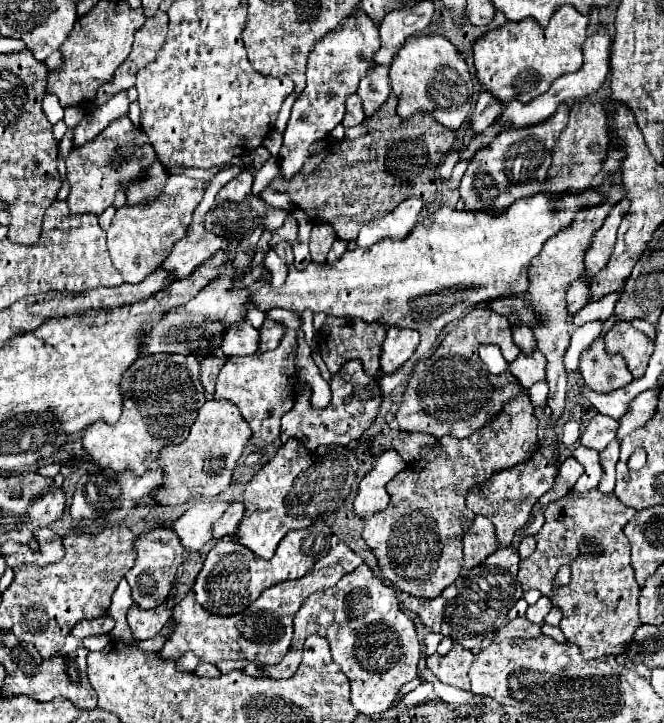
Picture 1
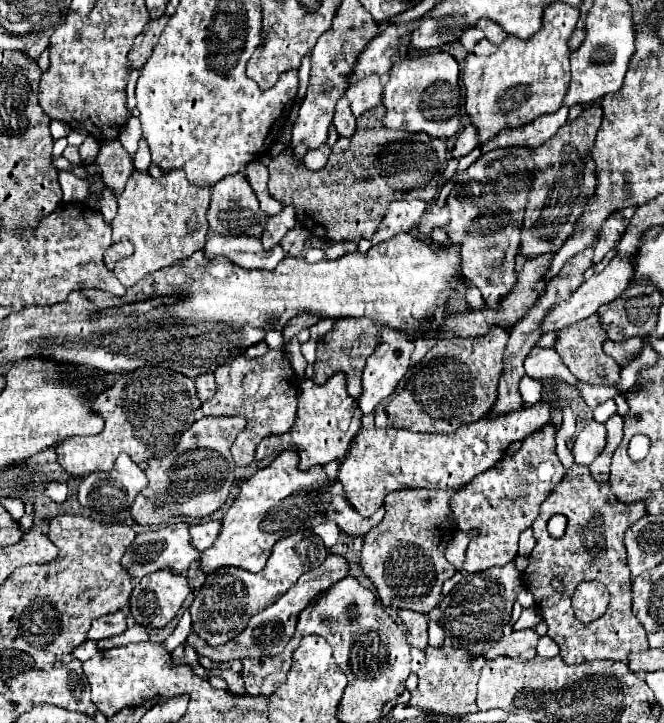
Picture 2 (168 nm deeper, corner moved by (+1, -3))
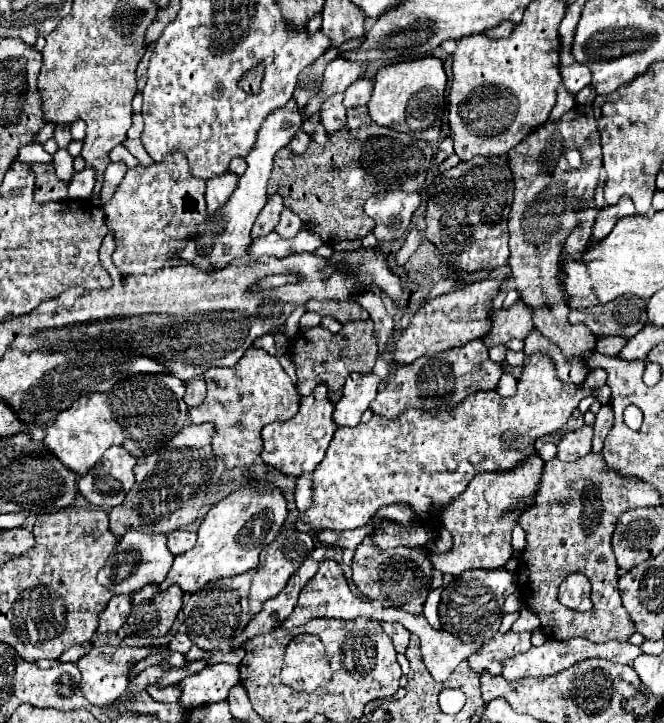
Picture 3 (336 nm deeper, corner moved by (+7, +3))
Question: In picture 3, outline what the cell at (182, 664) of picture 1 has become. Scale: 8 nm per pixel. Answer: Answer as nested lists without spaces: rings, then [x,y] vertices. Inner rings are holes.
[[[174,634],[172,636],[172,640],[170,640],[170,644],[168,644],[172,650],[176,650],[176,652],[188,652],[190,650],[190,646],[192,646],[192,642],[190,642],[190,638],[186,636],[186,634]]]

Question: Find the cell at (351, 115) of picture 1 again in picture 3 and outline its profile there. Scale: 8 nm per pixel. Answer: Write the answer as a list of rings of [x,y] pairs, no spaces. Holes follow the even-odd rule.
[[[334,94],[322,102],[320,108],[320,124],[326,128],[326,132],[334,134],[346,124],[346,108],[342,104],[342,94]]]

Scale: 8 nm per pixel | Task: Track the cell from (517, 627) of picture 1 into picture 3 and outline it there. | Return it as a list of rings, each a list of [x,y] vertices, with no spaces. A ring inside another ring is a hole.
[[[506,632],[502,636],[496,636],[468,658],[468,666],[476,672],[490,672],[490,674],[500,674],[502,672],[502,662],[520,654],[528,652],[530,648],[530,632]]]

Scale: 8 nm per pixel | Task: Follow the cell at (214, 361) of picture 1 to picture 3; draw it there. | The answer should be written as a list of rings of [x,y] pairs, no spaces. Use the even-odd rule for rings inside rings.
[[[196,376],[192,380],[186,382],[186,394],[184,394],[184,402],[188,404],[188,408],[194,408],[198,404],[204,402],[206,396],[206,382],[202,376]]]

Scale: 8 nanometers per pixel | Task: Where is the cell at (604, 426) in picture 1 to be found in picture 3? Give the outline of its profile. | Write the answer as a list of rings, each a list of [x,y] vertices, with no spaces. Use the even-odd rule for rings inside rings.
[[[582,426],[580,430],[570,432],[560,440],[556,458],[564,462],[572,462],[586,456],[590,450],[592,450],[592,428]]]

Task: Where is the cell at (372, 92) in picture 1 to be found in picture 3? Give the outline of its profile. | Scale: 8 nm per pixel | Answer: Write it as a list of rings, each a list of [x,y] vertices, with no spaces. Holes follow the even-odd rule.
[[[356,80],[354,84],[348,86],[344,92],[344,106],[354,108],[354,106],[366,106],[372,94],[372,80]]]

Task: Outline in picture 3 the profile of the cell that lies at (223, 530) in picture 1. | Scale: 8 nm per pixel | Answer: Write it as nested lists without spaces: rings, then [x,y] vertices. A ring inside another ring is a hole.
[[[176,530],[176,532],[170,532],[168,534],[168,550],[178,556],[190,548],[194,548],[196,544],[196,534],[194,532],[188,532],[188,530]]]

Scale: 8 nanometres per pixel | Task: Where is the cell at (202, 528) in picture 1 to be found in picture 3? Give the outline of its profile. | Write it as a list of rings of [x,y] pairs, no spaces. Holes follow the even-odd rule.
[[[128,530],[120,540],[106,564],[98,572],[98,582],[108,588],[112,594],[136,594],[140,592],[146,584],[162,584],[170,566],[172,566],[174,556],[166,548],[166,536],[160,534],[142,534],[136,530]]]

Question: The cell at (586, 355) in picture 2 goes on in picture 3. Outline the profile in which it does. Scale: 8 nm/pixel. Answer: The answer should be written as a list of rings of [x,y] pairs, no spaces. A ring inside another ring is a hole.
[[[574,108],[564,114],[558,122],[549,121],[548,126],[532,130],[512,152],[508,152],[508,166],[514,178],[514,202],[508,216],[508,232],[510,232],[510,268],[516,282],[516,290],[520,292],[520,300],[532,308],[532,320],[538,332],[542,332],[548,340],[560,346],[564,356],[588,356],[596,348],[596,336],[584,328],[584,324],[568,324],[568,306],[564,306],[564,290],[560,288],[558,276],[558,258],[560,248],[572,228],[576,226],[576,212],[572,212],[572,204],[578,200],[592,200],[594,188],[598,182],[598,174],[602,170],[602,148],[600,148],[600,132],[596,126],[596,118],[582,108]]]

